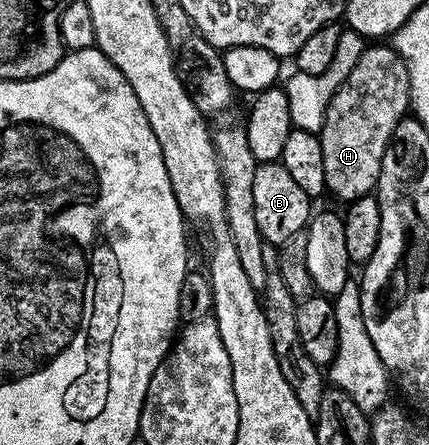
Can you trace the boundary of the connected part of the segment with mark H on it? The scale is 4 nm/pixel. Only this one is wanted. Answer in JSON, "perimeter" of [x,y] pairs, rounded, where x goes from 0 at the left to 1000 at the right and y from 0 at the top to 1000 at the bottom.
{"perimeter":[[[902,97],[848,108],[841,133],[804,169],[795,196],[767,222],[753,292],[744,297],[748,348],[758,348],[760,431],[816,456],[858,440],[881,418],[897,330],[958,234],[953,160],[935,124]]]}

